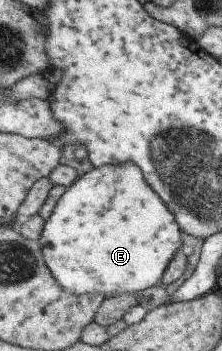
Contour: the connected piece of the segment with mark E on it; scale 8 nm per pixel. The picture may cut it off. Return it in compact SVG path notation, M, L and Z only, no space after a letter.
M126 162L91 167L82 174L67 188L38 241L43 247L46 263L64 289L79 296L96 292L109 298L136 294L162 282L177 251L185 246L182 231L173 210L146 179L142 168L134 162Z

